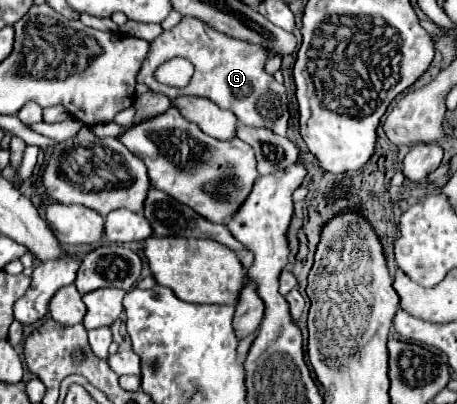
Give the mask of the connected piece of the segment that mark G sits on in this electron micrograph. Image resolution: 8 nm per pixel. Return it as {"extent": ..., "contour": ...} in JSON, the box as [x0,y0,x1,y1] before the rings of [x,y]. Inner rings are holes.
{"extent":[138,16,288,134],"contour":[[[184,16],[178,26],[172,30],[162,32],[152,44],[146,54],[146,60],[138,72],[138,84],[146,84],[152,92],[160,92],[164,96],[176,98],[176,96],[204,96],[212,100],[216,106],[230,110],[240,124],[256,126],[256,128],[270,128],[276,134],[286,134],[288,126],[288,102],[284,96],[284,86],[278,84],[270,74],[264,72],[266,60],[272,56],[272,52],[264,46],[250,46],[250,42],[230,38],[200,18]],[[182,56],[194,64],[194,74],[184,88],[172,88],[158,84],[152,76],[152,70],[166,62],[168,58]]]}

